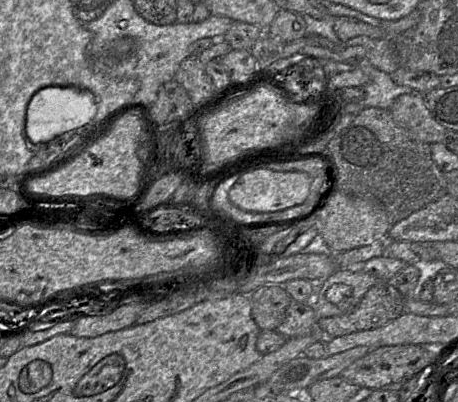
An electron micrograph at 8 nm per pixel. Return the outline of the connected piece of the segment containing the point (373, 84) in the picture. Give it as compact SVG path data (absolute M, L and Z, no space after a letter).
M367 61L357 65L367 76L367 83L362 86L365 89L366 107L389 109L400 95L417 92L408 86L397 84L389 73L378 70Z

